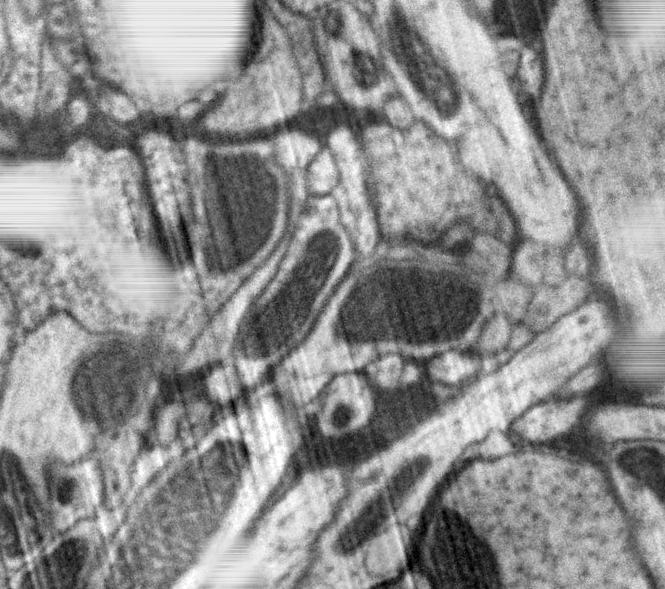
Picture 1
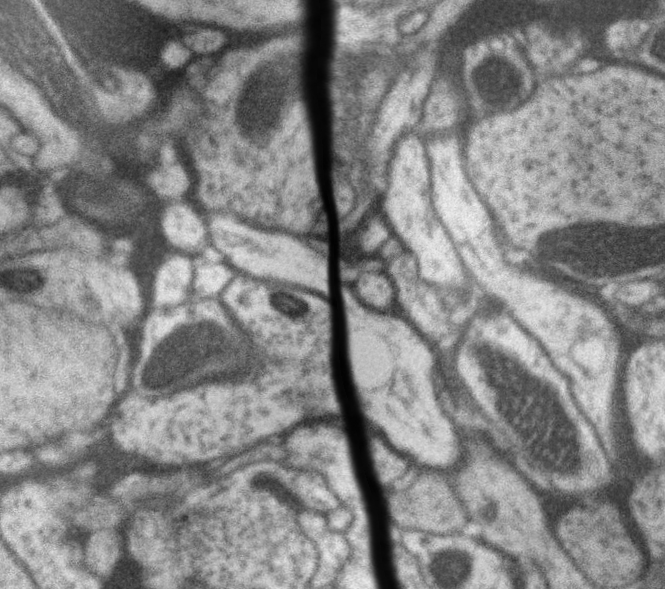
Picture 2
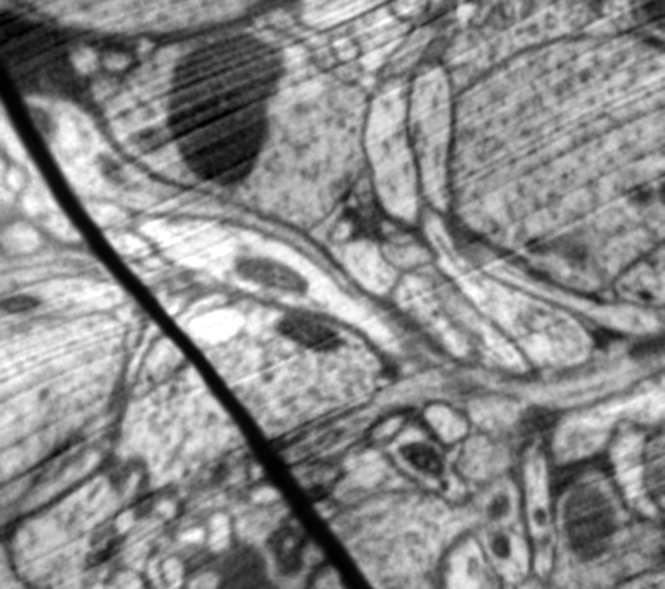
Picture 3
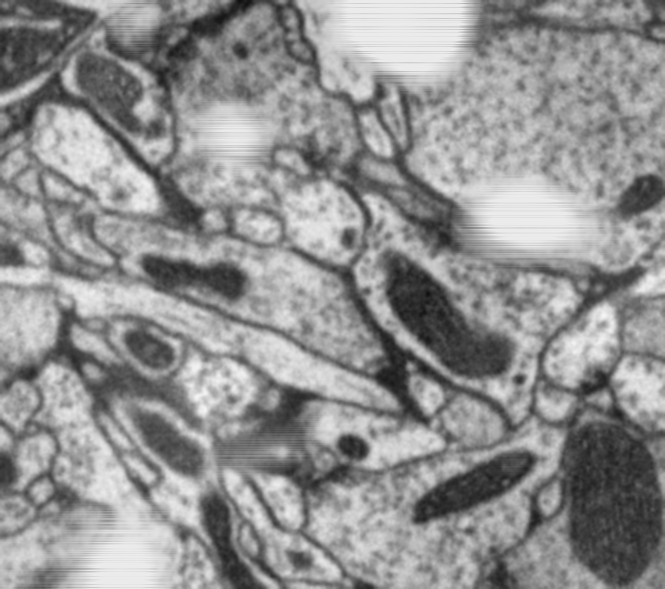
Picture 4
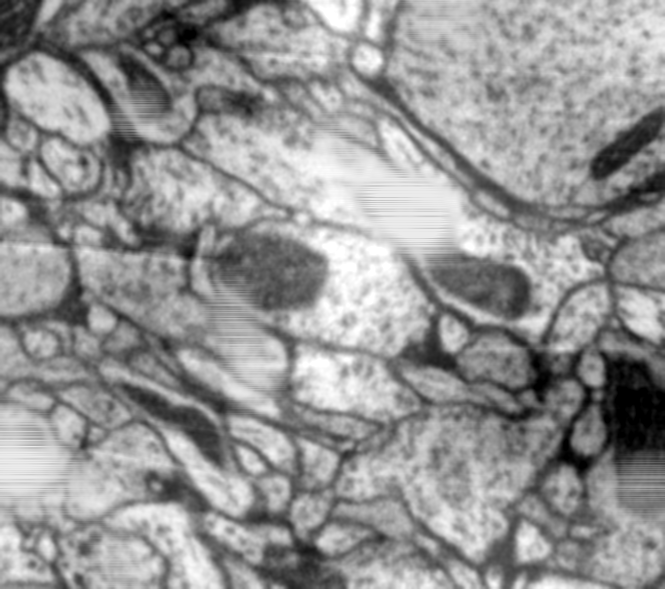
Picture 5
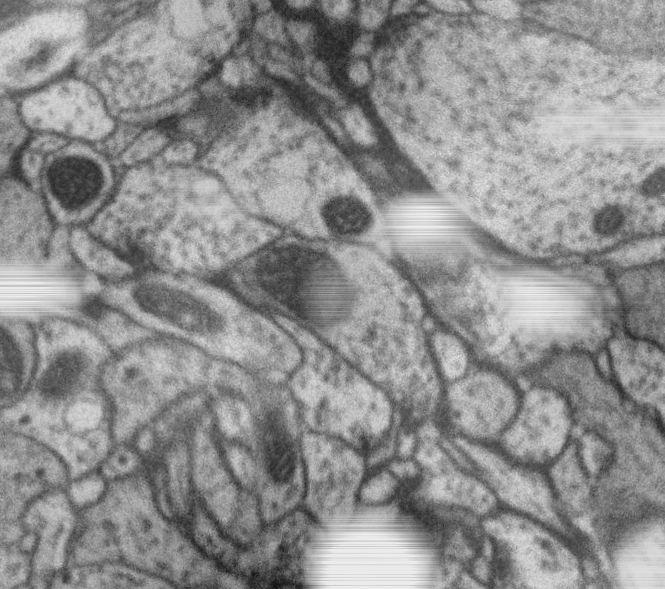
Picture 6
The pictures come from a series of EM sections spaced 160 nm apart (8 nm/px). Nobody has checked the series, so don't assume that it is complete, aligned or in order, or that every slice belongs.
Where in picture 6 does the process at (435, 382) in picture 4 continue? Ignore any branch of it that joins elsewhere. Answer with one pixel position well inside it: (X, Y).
(453, 357)

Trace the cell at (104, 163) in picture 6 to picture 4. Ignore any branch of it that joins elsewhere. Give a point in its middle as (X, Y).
(59, 190)

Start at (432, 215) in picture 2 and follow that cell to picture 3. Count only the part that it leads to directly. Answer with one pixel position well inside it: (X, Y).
(397, 189)

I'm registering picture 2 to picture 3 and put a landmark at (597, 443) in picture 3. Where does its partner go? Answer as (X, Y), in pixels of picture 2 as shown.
(587, 443)

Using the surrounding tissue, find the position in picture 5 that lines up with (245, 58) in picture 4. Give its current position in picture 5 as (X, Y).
(242, 23)

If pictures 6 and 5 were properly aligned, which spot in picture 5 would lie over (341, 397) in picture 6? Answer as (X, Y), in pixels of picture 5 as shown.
(330, 377)

